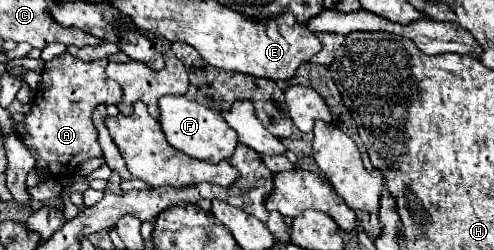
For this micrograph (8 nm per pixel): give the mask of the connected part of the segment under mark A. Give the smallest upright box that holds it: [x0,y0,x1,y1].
[16,53,120,179]

